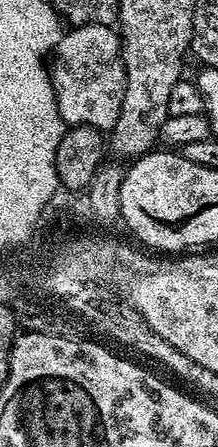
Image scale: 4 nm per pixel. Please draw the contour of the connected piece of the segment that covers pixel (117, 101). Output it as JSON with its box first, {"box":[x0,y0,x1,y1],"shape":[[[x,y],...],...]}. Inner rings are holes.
{"box":[52,26,126,132],"shape":[[[76,26],[67,31],[59,37],[52,58],[52,81],[60,116],[67,127],[94,126],[109,132],[122,111],[126,87],[119,31],[114,26]]]}

